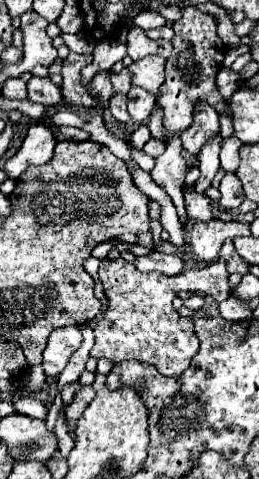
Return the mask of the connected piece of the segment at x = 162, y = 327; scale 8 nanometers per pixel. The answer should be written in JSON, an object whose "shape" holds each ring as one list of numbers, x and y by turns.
{"shape":[[122,257,116,261,102,259,100,281,108,297,108,311,94,329,96,343,90,351,90,357,108,359,114,363,120,363,124,359,134,359,134,361,150,363,162,375,170,375,170,377,180,375,190,365,200,345,198,335,194,333,192,317,182,317,172,307,176,295,180,291,198,291,204,293,206,297,212,297,216,303,220,303,230,293,228,271,224,261,216,261,202,269,186,269,176,277,166,277,160,273,142,273]]}

